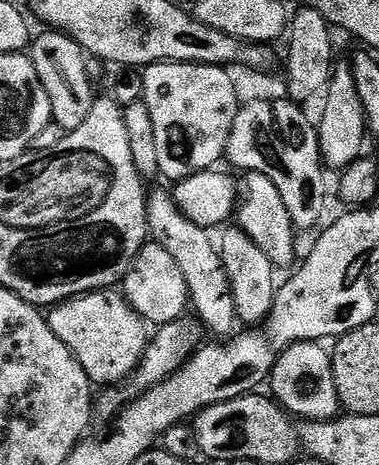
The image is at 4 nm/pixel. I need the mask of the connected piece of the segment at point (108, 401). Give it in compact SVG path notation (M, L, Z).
M186 315L179 321L172 321L166 325L160 326L156 330L157 333L148 338L145 350L141 356L141 362L135 367L135 371L130 377L126 377L116 387L105 387L96 394L95 397L95 417L99 422L112 422L117 414L135 400L136 397L141 397L145 392L154 385L163 383L171 375L175 375L184 365L187 364L190 357L201 348L207 337L207 330L196 316Z

